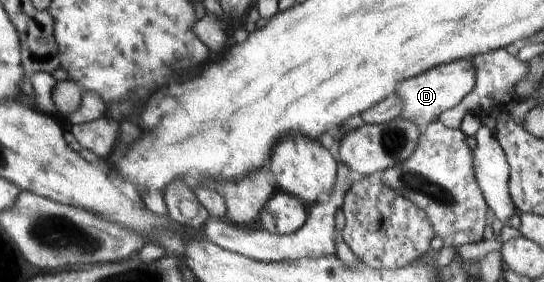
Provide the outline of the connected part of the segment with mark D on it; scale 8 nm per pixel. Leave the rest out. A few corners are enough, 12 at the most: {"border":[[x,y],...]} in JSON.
{"border":[[469,58],[395,86],[400,116],[422,132],[473,88]]}

